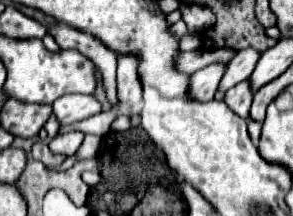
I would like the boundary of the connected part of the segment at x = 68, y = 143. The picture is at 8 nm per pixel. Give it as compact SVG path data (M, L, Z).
M72 131L64 135L53 138L49 143L49 148L54 150L55 154L64 154L64 156L72 156L80 144L82 144L84 134L80 131Z

